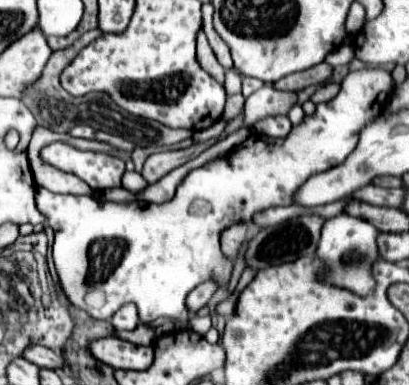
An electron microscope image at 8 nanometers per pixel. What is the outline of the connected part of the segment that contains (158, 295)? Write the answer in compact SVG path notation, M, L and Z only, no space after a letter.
M363 68L349 72L347 78L343 78L341 82L339 94L325 104L317 104L315 112L311 116L305 116L299 126L293 126L289 136L269 138L265 134L251 132L249 138L233 148L227 156L215 158L205 166L191 170L179 182L175 196L163 204L99 204L91 196L63 196L53 194L45 188L37 188L37 208L45 212L45 216L49 218L49 226L55 230L53 262L67 298L81 310L89 312L93 318L101 320L111 320L111 316L125 302L135 302L139 318L145 324L157 318L173 318L179 322L177 328L187 326L187 294L207 280L217 282L217 286L227 286L231 278L233 264L231 260L225 260L219 248L221 232L239 222L249 224L257 212L263 212L267 208L291 206L295 202L295 192L309 176L341 164L351 154L351 150L355 150L357 132L361 130L361 126L365 126L365 122L371 122L381 112L377 98L389 98L393 92L391 88L391 72L385 68Z

